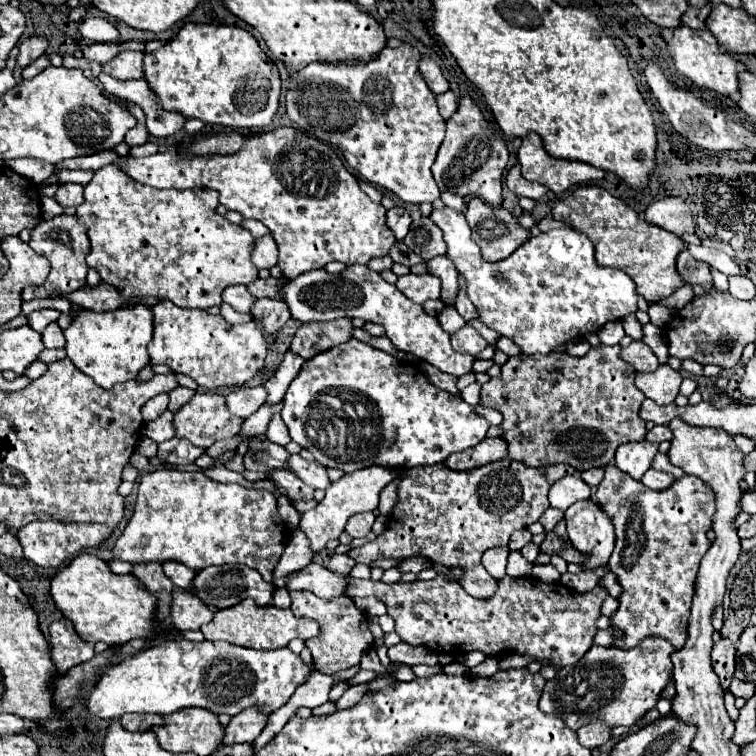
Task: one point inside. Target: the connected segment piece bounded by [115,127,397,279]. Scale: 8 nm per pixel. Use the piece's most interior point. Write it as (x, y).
(317, 214)

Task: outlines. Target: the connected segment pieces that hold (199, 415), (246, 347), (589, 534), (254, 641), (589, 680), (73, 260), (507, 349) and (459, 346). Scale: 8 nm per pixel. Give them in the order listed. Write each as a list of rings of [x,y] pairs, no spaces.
[[[195,393],[193,399],[175,413],[173,425],[179,439],[207,449],[215,441],[235,437],[243,427],[243,419],[229,413],[223,395]]]
[[[161,301],[151,311],[155,319],[155,333],[149,343],[151,363],[163,363],[189,375],[205,389],[241,387],[265,367],[267,341],[255,321],[229,325],[221,315],[209,315],[205,309],[181,309],[171,301]]]
[[[587,499],[567,509],[565,521],[569,541],[579,553],[587,555],[587,559],[581,563],[583,571],[605,567],[615,543],[613,525],[609,523],[607,515],[591,499]]]
[[[245,599],[235,607],[217,611],[213,621],[201,627],[201,631],[209,641],[229,641],[233,645],[251,647],[251,649],[279,649],[279,647],[287,647],[291,639],[307,641],[311,637],[317,637],[319,623],[307,617],[295,617],[291,609],[279,609],[273,605],[257,607],[251,599]]]
[[[645,637],[633,649],[593,645],[581,663],[559,669],[557,677],[547,681],[539,709],[559,713],[565,723],[577,731],[591,721],[605,721],[609,727],[631,727],[651,711],[673,675],[671,653],[677,649],[663,637]]]
[[[59,215],[53,217],[49,221],[41,221],[33,231],[31,231],[31,241],[29,247],[39,253],[45,255],[51,261],[51,273],[45,279],[43,285],[33,287],[33,289],[23,289],[23,299],[31,301],[37,297],[49,297],[53,293],[57,295],[67,295],[75,289],[85,287],[85,275],[89,271],[87,267],[87,253],[89,253],[89,237],[87,237],[87,229],[83,223],[79,223],[79,219],[75,215]]]
[[[501,337],[499,341],[497,341],[497,349],[501,349],[503,353],[507,353],[507,355],[511,355],[511,357],[517,357],[517,355],[523,355],[523,351],[511,341],[511,339],[505,339],[505,337]]]
[[[465,323],[459,331],[455,331],[451,335],[451,345],[457,351],[465,351],[465,353],[471,353],[473,357],[477,357],[477,353],[481,353],[485,349],[487,341],[469,323]]]

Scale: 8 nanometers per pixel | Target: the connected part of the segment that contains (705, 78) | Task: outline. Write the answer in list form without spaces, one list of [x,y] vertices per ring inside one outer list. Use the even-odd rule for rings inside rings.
[[[685,25],[677,27],[675,37],[669,43],[669,53],[671,53],[673,61],[675,61],[677,71],[683,77],[697,83],[699,87],[707,87],[707,89],[713,89],[713,91],[723,93],[723,95],[733,95],[733,93],[739,91],[737,75],[743,69],[743,65],[739,61],[735,61],[729,53],[721,51],[717,39],[707,29],[705,31],[693,31],[693,29],[685,27]]]

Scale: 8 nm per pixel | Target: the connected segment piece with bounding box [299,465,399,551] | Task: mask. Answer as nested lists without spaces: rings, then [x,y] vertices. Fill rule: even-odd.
[[[373,465],[361,471],[353,471],[343,475],[339,481],[331,483],[331,487],[325,493],[325,499],[311,511],[305,511],[301,515],[301,523],[299,527],[307,533],[309,541],[311,541],[311,549],[313,551],[321,551],[329,539],[339,539],[339,535],[345,531],[347,519],[351,515],[357,513],[365,513],[365,511],[375,511],[379,505],[379,495],[381,491],[395,479],[399,477],[397,469],[391,467],[383,467],[383,465]]]

